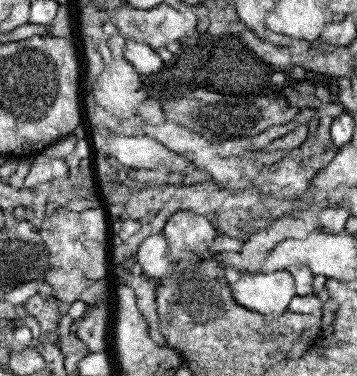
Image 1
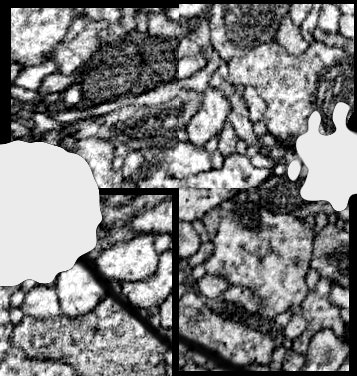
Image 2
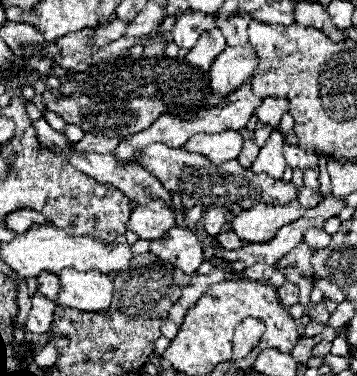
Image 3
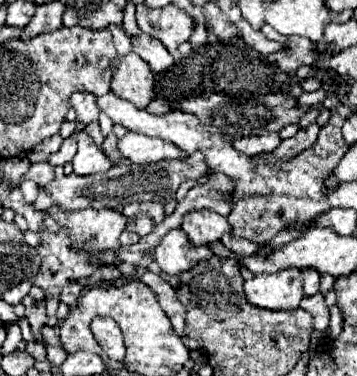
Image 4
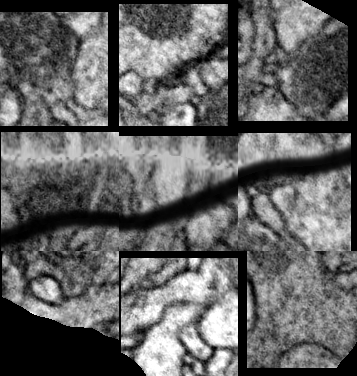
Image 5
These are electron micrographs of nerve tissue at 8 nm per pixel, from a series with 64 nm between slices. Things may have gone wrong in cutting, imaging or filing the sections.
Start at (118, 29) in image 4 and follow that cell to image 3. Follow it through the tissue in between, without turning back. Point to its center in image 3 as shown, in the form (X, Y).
(235, 28)

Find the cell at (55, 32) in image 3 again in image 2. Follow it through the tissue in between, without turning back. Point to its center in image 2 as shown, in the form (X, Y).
(34, 30)

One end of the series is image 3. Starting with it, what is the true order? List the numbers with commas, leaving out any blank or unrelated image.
3, 4, 1, 5, 2

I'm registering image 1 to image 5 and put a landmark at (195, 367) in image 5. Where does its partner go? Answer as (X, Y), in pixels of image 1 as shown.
(323, 288)

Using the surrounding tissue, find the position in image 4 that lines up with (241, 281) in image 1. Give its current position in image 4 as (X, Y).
(256, 280)

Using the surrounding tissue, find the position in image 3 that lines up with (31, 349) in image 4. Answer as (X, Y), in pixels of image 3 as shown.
(325, 349)

